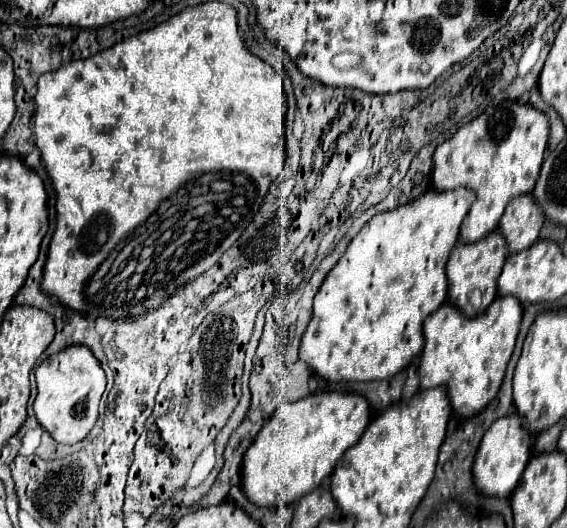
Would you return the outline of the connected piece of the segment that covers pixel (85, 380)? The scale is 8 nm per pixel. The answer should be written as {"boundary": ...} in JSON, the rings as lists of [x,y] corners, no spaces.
{"boundary":[[[72,345],[70,349],[62,349],[62,353],[44,359],[36,367],[34,377],[38,389],[34,413],[38,423],[58,443],[72,445],[82,441],[98,419],[98,403],[106,389],[106,373],[100,367],[100,361],[84,345]]]}

